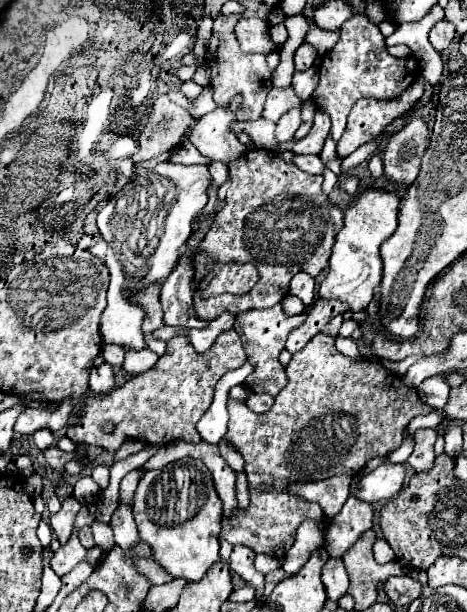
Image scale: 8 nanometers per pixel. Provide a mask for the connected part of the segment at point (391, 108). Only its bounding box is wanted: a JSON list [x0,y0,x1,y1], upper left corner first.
[337,77,423,157]

